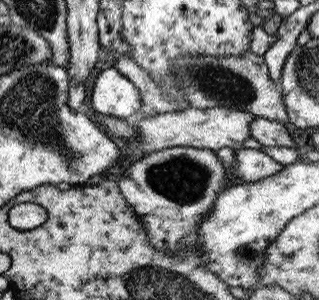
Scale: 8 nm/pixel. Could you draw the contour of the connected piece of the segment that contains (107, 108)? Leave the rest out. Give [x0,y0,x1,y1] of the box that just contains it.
[90,67,144,119]

